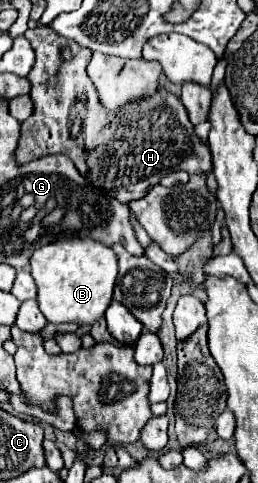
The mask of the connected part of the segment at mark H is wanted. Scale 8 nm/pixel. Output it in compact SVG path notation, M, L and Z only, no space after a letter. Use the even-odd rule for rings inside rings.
M44 25L28 29L24 36L30 40L30 44L36 52L36 64L30 70L30 74L26 76L28 82L32 84L30 96L34 100L34 114L22 124L22 132L20 132L20 146L16 150L16 158L22 164L36 160L40 156L46 156L46 154L66 154L74 162L78 172L92 186L106 190L106 192L110 190L112 196L122 204L144 198L144 194L148 194L148 190L152 190L152 186L156 186L164 176L168 176L176 170L184 170L188 174L206 174L206 176L212 172L210 150L196 136L194 126L188 120L188 114L186 114L182 102L172 92L158 88L152 96L134 98L134 102L130 102L128 106L124 106L116 112L108 112L100 106L96 86L92 86L92 82L86 74L86 66L92 56L92 52L88 48L84 48L72 40L60 38L53 29ZM64 47L72 48L72 54L74 54L74 60L70 60L66 64L60 58L60 48Z

